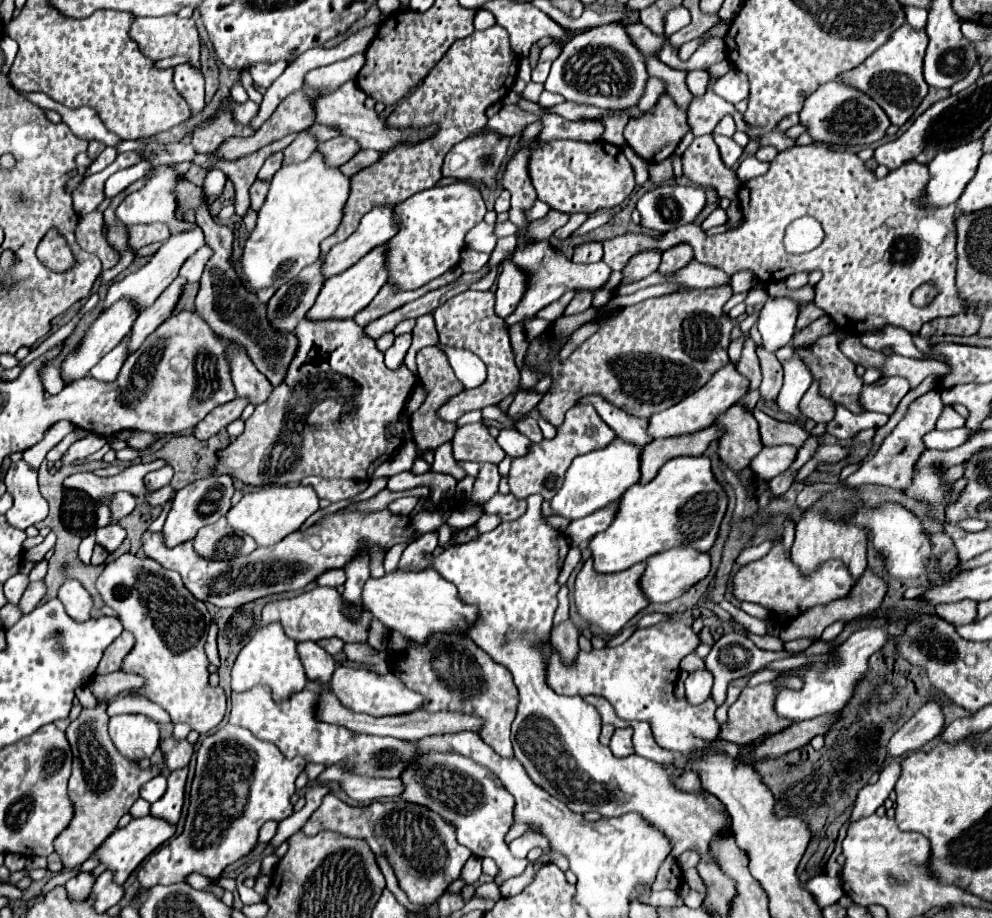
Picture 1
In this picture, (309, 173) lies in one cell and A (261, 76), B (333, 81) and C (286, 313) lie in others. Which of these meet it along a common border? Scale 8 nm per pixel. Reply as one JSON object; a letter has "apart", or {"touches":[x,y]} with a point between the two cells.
{"A":"apart","B":"apart","C":{"touches":[298,273]}}

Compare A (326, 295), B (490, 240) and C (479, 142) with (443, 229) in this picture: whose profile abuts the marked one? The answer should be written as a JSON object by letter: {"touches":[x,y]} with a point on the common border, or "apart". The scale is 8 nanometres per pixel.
{"A":{"touches":[386,262]},"B":{"touches":[469,230]},"C":{"touches":[468,180]}}

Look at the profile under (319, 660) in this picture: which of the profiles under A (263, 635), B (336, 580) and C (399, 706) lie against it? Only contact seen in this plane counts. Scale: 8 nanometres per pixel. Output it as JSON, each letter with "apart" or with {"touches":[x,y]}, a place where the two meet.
{"A":{"touches":[302,663]},"B":"apart","C":{"touches":[332,675]}}

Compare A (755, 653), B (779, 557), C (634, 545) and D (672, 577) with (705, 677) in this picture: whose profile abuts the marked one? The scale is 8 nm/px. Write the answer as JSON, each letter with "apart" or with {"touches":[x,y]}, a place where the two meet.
{"A":{"touches":[712,679]},"B":"apart","C":"apart","D":"apart"}

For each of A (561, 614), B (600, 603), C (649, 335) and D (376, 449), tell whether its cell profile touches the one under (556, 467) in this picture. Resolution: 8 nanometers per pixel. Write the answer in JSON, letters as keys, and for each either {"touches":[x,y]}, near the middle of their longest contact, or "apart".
{"A":"apart","B":"apart","C":{"touches":[565,414]},"D":"apart"}

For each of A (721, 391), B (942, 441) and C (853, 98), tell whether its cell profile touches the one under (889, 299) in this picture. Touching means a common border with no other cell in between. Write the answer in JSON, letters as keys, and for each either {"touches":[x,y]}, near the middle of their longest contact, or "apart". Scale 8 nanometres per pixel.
{"A":"apart","B":"apart","C":{"touches":[832,144]}}

